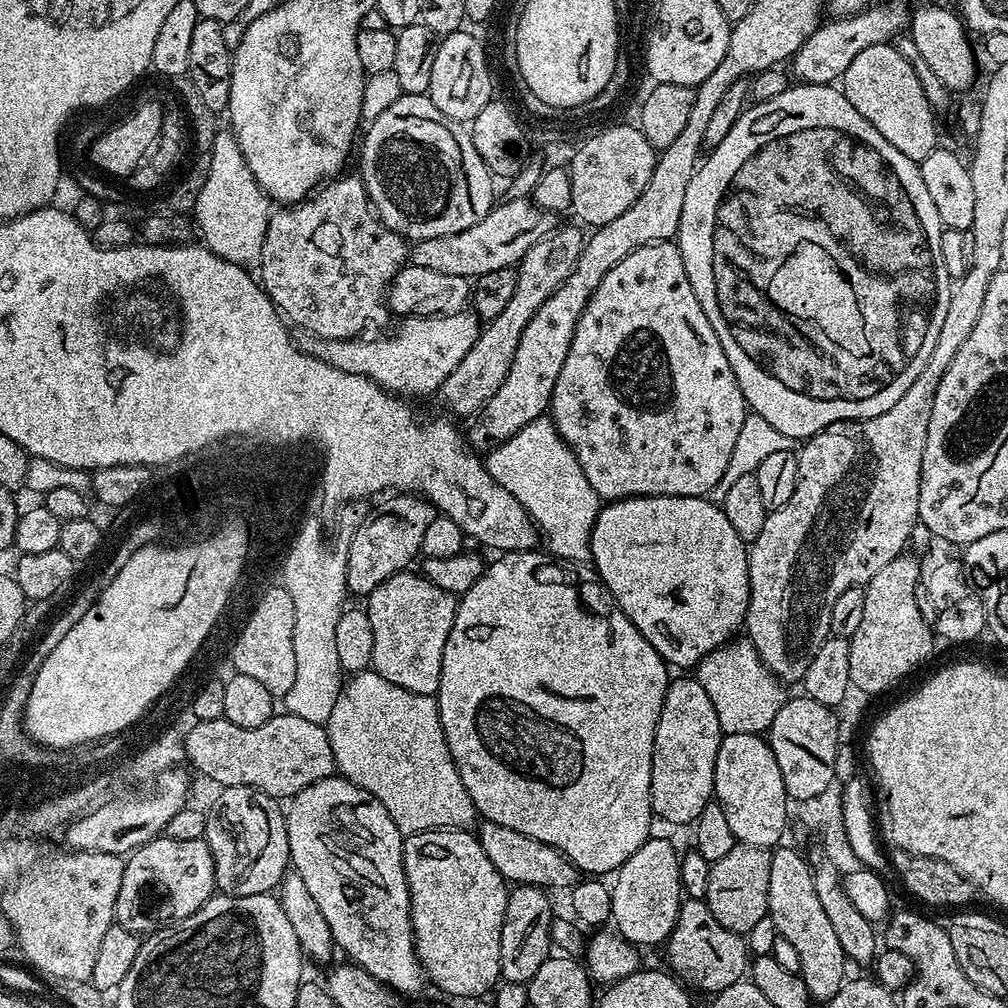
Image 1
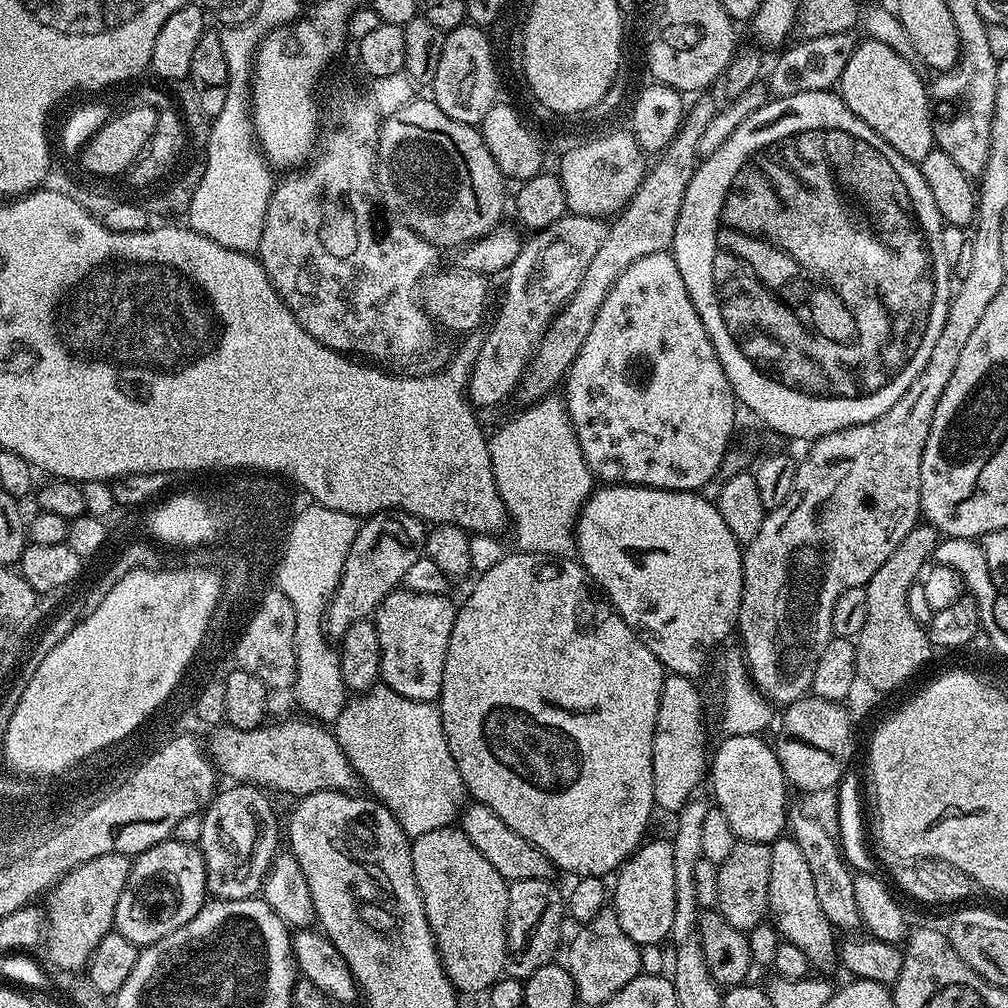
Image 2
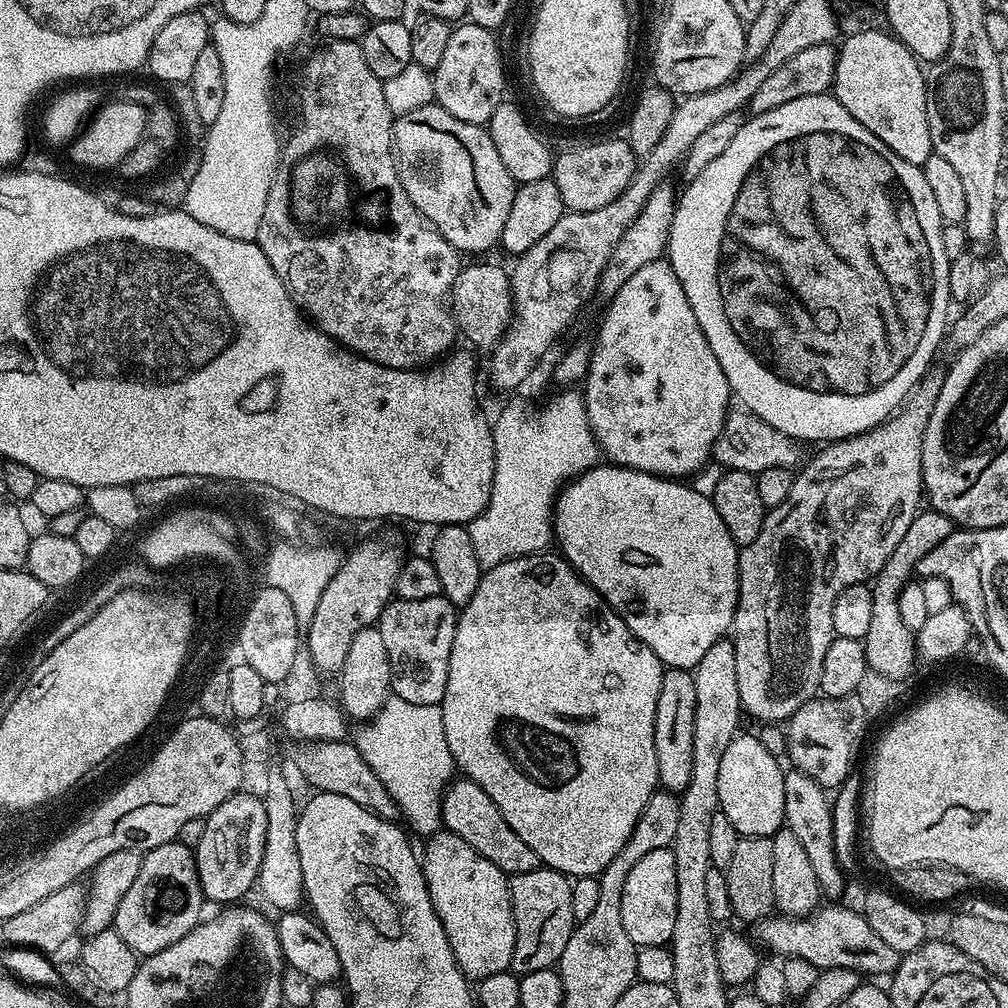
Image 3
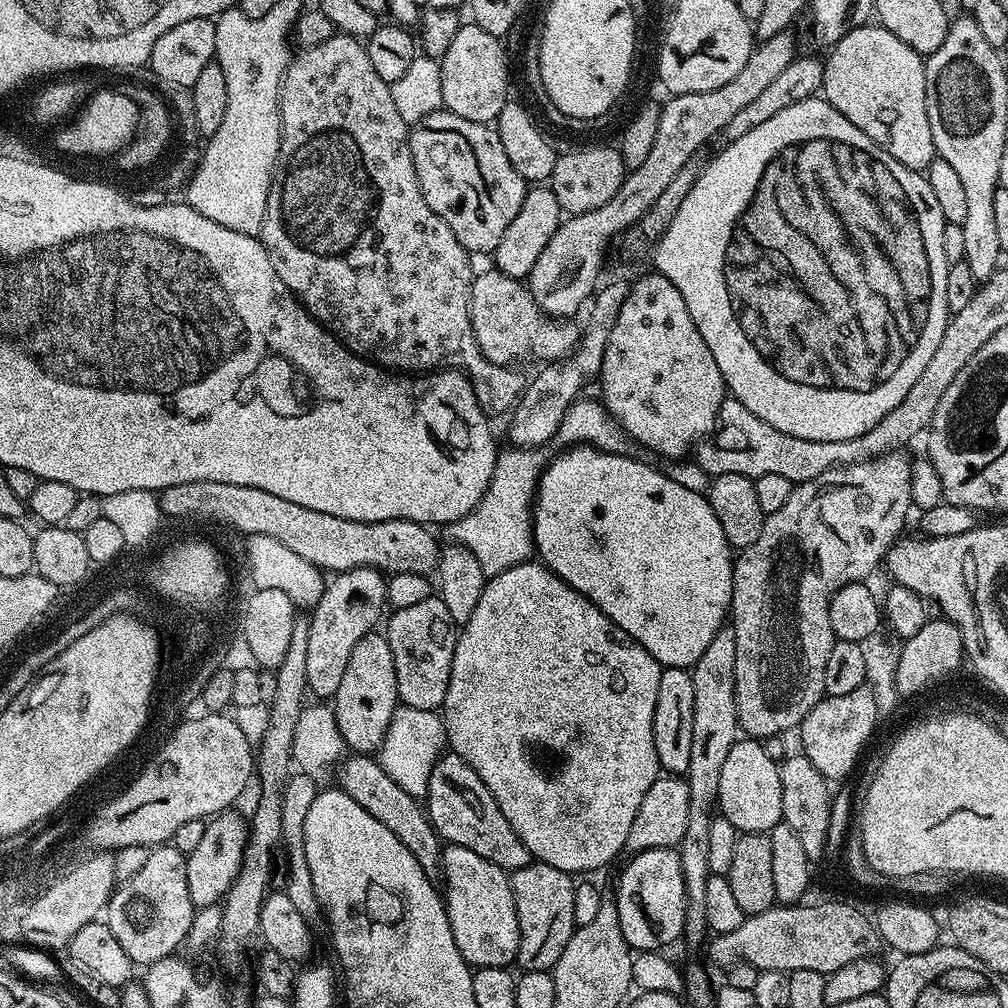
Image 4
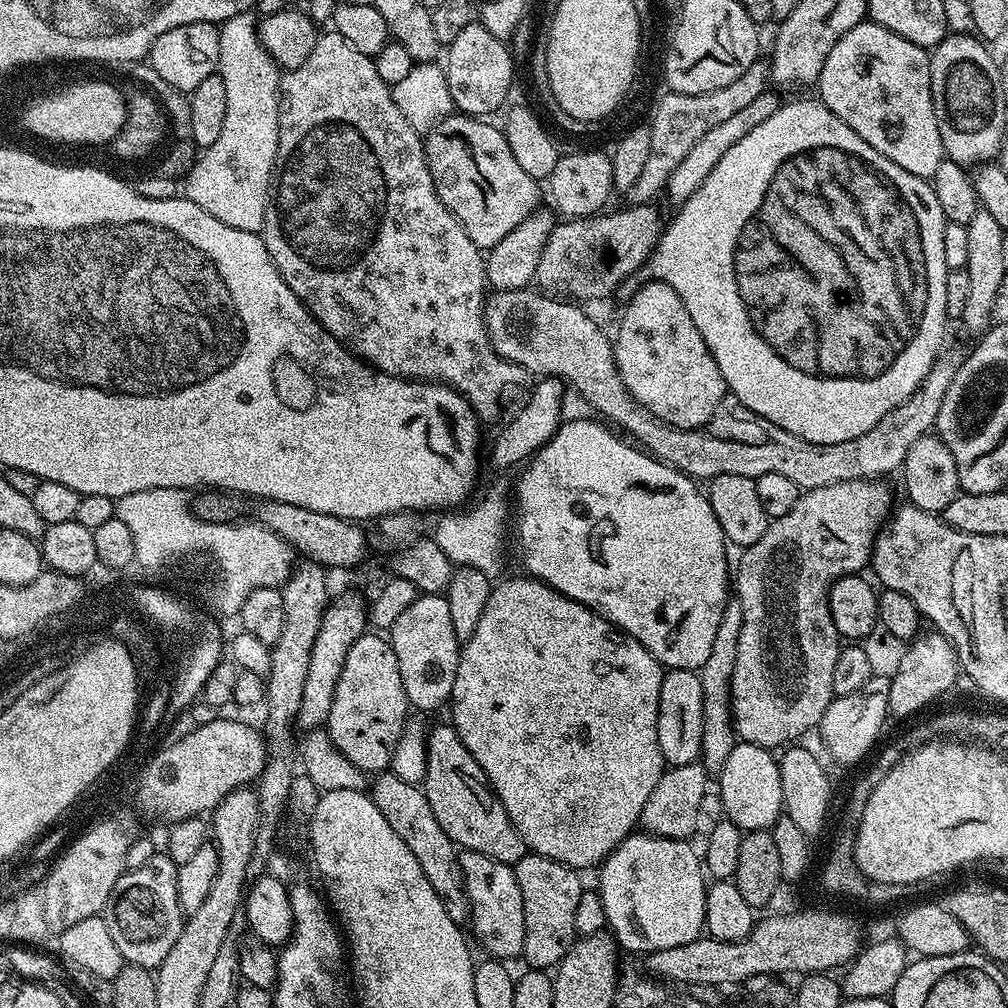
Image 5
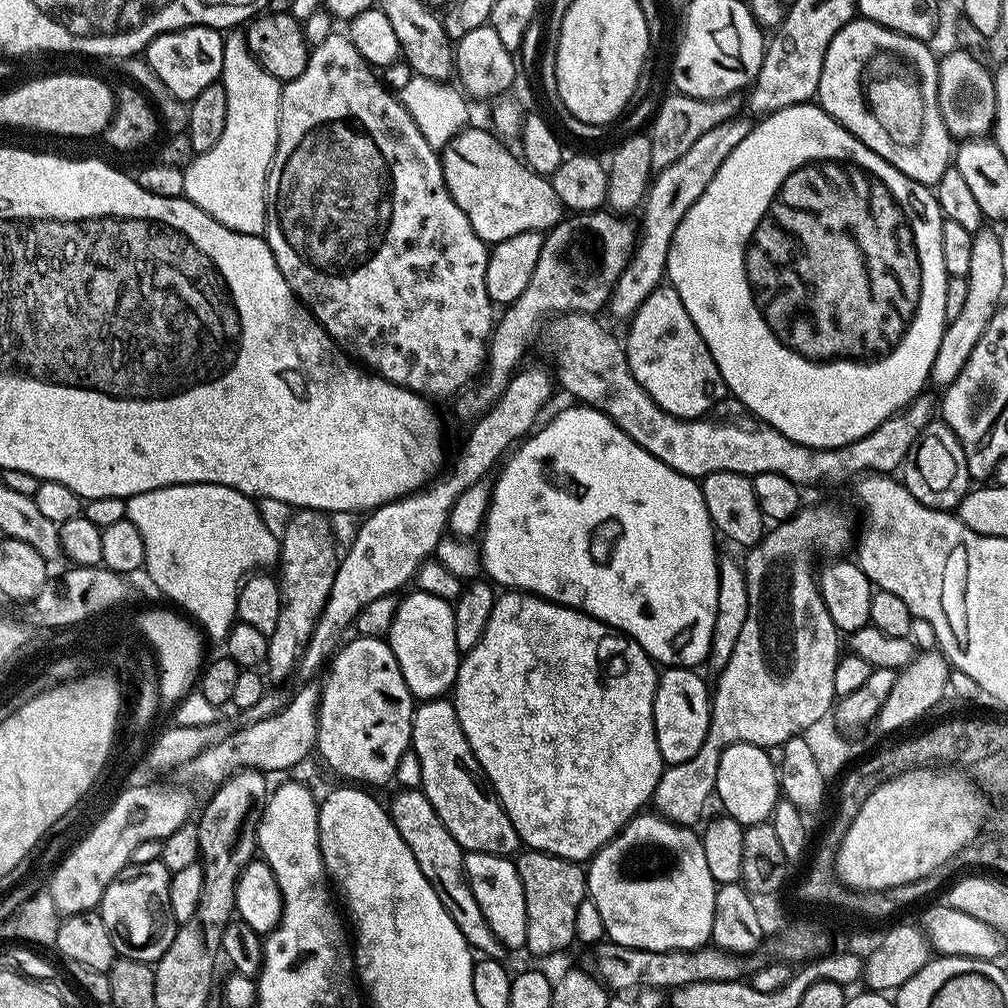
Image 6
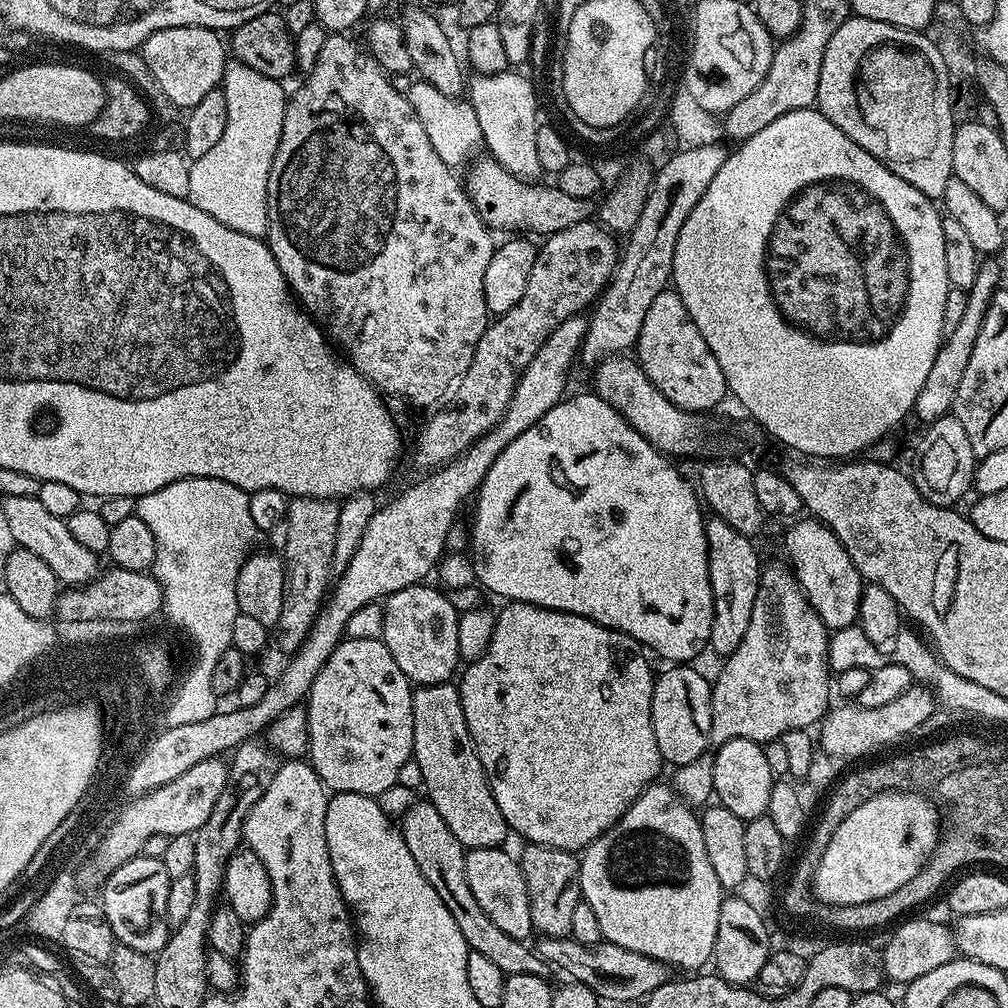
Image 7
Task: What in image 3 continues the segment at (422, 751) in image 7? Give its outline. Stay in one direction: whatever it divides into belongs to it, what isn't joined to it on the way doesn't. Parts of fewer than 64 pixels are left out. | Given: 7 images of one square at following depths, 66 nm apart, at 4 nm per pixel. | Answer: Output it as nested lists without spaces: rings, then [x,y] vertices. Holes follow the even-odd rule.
[[[453,779],[445,788],[444,801],[440,803],[440,818],[447,831],[458,834],[462,842],[474,846],[474,850],[478,850],[482,858],[494,862],[494,866],[498,866],[498,870],[502,870],[509,878],[526,874],[526,870],[541,867],[538,854],[534,854],[534,850],[530,850],[530,846],[526,846],[526,842],[522,842],[522,838],[514,834],[514,830],[510,830],[498,806],[490,802],[490,794],[486,794],[482,786],[478,786],[470,779]]]

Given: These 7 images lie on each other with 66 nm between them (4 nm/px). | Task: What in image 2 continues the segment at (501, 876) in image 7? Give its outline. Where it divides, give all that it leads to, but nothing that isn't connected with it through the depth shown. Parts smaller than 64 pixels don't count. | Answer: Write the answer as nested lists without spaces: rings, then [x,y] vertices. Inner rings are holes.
[[[449,826],[430,830],[430,834],[422,834],[411,841],[412,861],[414,862],[414,882],[418,882],[418,890],[422,894],[422,906],[426,912],[426,922],[430,922],[432,936],[436,939],[436,948],[440,952],[440,960],[444,963],[446,974],[457,993],[487,993],[492,983],[505,975],[506,938],[508,937],[508,886],[504,880],[478,854],[474,842],[466,838],[459,826]]]

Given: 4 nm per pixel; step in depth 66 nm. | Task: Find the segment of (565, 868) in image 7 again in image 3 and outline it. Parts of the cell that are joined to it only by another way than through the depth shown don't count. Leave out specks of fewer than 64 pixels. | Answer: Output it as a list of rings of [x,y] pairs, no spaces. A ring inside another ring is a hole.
[[[541,866],[511,877],[508,889],[516,927],[511,971],[525,976],[534,974],[534,970],[556,968],[562,958],[562,950],[566,950],[566,942],[570,942],[572,929],[578,923],[574,910],[570,910],[572,880],[558,870]]]

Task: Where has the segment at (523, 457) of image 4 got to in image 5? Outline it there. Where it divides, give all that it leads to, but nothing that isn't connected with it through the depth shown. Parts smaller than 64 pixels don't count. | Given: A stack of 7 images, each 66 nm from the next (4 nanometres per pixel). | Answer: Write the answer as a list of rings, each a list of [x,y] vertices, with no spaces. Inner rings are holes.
[[[496,484],[476,506],[468,513],[444,514],[436,524],[436,529],[430,532],[436,540],[439,549],[453,566],[473,568],[489,574],[495,574],[503,562],[504,544],[500,539],[504,536],[504,523],[510,520],[510,488],[504,484]]]

